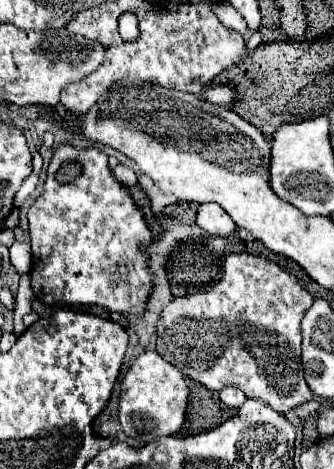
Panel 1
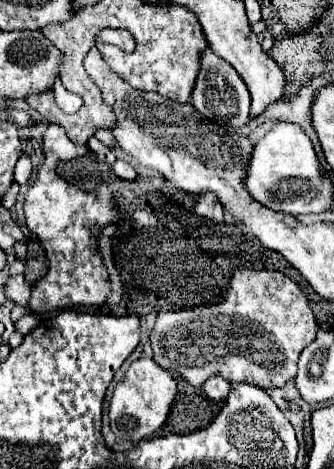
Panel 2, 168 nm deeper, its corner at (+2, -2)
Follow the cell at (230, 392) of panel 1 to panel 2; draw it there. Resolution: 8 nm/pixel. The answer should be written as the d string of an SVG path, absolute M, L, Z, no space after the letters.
M211 376L205 380L205 384L201 388L211 400L225 400L227 392L229 392L229 382L221 376Z

